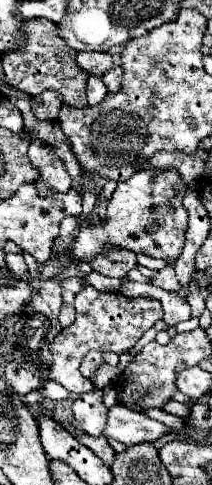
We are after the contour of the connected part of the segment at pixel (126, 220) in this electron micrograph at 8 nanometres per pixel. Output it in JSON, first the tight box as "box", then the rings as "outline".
{"box":[38,171,186,279],"outline":[[[138,171],[128,181],[118,183],[106,207],[106,221],[98,225],[80,225],[72,247],[46,263],[38,263],[40,279],[48,279],[60,275],[72,261],[90,263],[96,255],[106,253],[104,247],[110,249],[128,249],[132,253],[144,253],[154,259],[164,259],[168,265],[174,265],[184,247],[184,229],[186,229],[186,209],[182,207],[182,197],[186,193],[186,185],[176,175],[176,171]]]}

